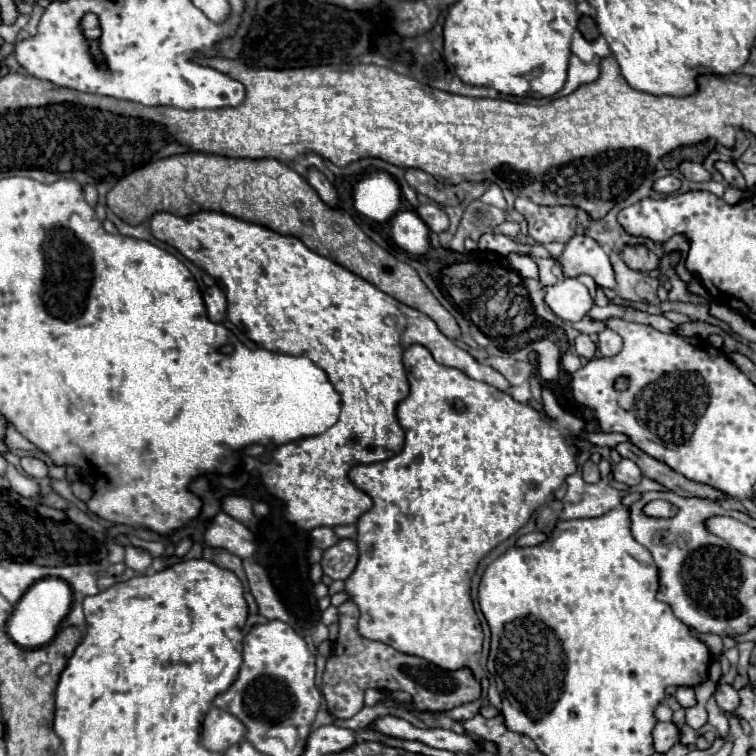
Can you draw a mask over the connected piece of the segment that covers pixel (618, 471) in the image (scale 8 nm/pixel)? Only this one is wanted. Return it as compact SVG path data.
M623 458L615 466L613 476L615 476L617 482L623 482L627 486L637 486L641 482L641 470L639 470L639 466L633 460L627 460L627 458Z

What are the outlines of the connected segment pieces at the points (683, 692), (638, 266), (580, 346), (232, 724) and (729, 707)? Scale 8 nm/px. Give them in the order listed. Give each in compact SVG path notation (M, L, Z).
M677 688L675 698L677 698L677 702L679 702L683 708L695 706L695 692L693 692L693 688Z
M633 246L633 248L623 248L621 258L625 260L625 264L637 272L651 272L655 268L659 268L661 260L659 256L655 256L651 250L647 250L645 246Z
M581 334L577 340L575 340L575 350L579 356L585 356L585 358L595 358L595 352L597 352L597 346L591 342L589 336Z
M211 708L203 720L201 742L207 750L223 754L229 746L245 738L245 726L229 712L221 708Z
M725 682L717 684L715 700L717 700L719 708L725 710L725 712L733 712L739 706L739 694L737 694L737 690L731 684L725 684Z

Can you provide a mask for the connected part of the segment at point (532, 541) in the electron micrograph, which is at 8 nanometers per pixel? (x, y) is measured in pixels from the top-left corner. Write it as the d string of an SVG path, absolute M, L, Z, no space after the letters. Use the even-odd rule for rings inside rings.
M529 532L529 534L525 534L525 536L521 536L517 540L517 546L537 546L537 544L541 544L545 540L547 540L547 534L543 534L543 532Z

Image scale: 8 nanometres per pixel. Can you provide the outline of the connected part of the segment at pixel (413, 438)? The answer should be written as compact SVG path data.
M413 344L405 350L403 364L411 386L409 396L397 406L397 418L405 430L405 446L389 460L357 464L349 472L351 482L371 496L373 508L357 522L359 562L345 580L345 592L361 610L361 636L421 656L443 670L467 666L473 670L475 678L481 680L483 670L479 656L483 630L471 600L471 576L479 560L523 528L547 496L557 490L569 474L577 472L577 448L567 440L569 434L585 436L597 446L609 448L615 448L619 442L629 442L629 438L621 433L587 434L593 432L586 430L585 421L564 409L546 387L542 390L545 418L535 408L513 400L507 392L471 380L457 368L437 364L431 352L421 344Z

